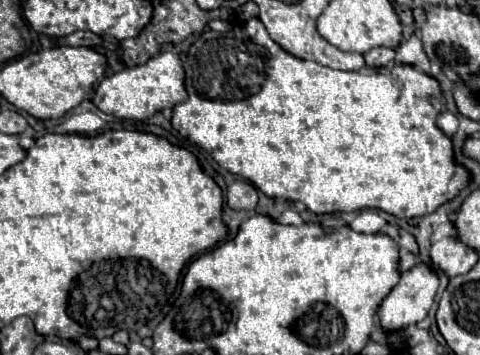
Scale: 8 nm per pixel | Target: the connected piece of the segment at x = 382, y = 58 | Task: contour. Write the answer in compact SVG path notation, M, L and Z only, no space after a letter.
M381 47L381 49L371 49L371 51L367 51L367 53L363 55L367 67L385 67L385 65L389 65L389 63L393 61L393 57L395 57L393 49L385 49L385 47Z

